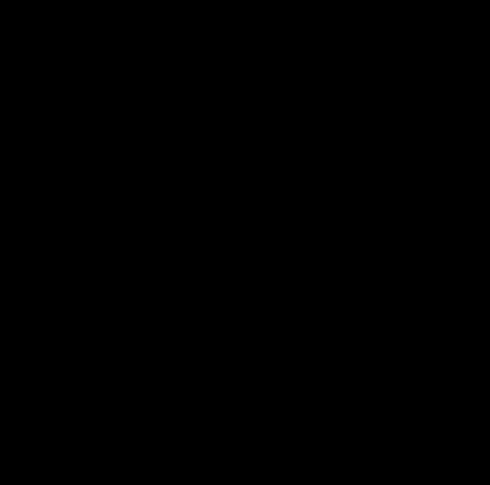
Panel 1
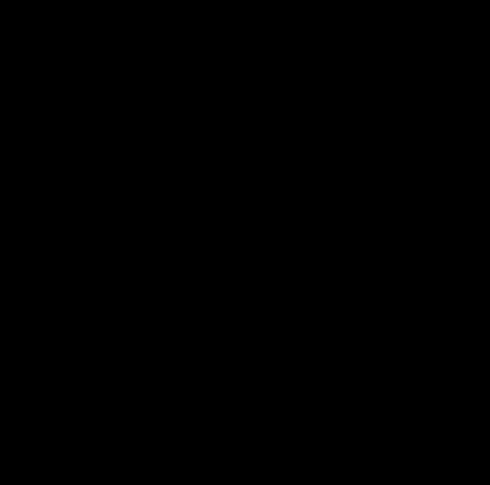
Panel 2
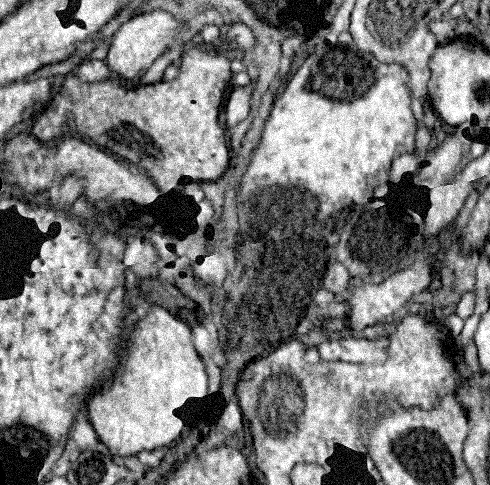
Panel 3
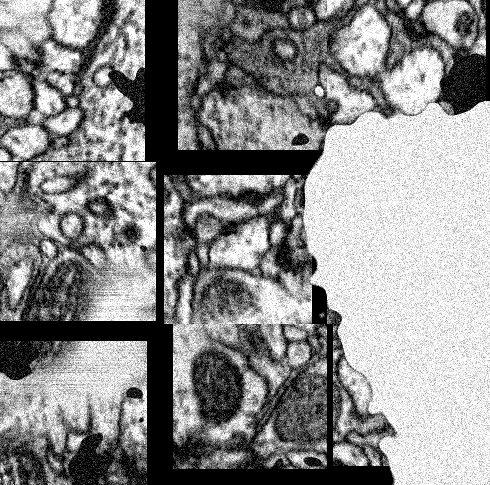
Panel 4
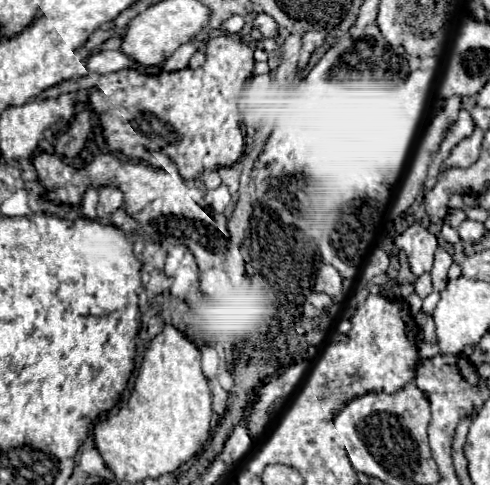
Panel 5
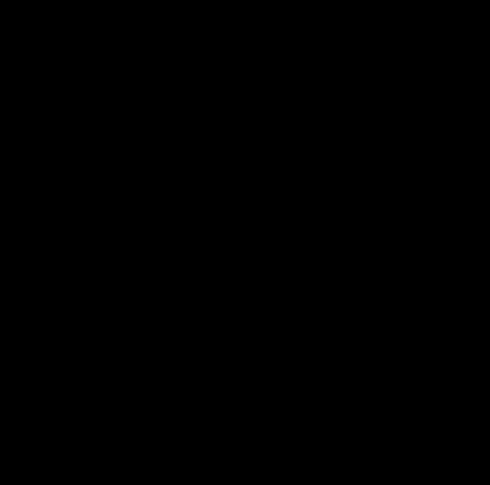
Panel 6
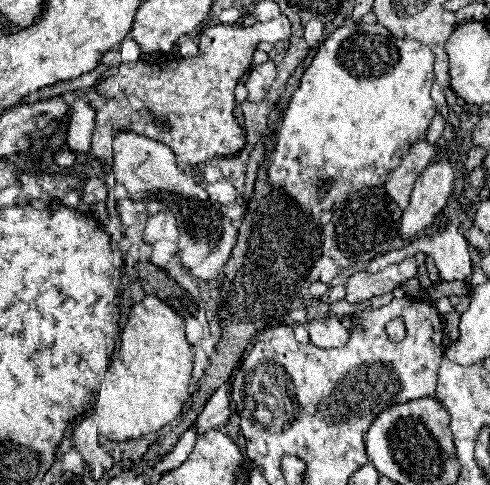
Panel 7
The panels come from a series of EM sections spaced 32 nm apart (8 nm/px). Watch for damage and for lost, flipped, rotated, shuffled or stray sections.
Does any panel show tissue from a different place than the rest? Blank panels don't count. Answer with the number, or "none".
4

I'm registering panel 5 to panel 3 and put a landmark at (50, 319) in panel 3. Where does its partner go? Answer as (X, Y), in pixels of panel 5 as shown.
(66, 341)

